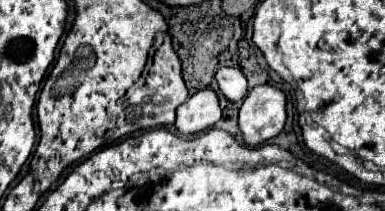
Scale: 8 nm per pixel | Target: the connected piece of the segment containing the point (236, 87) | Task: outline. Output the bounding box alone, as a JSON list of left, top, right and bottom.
[215,68,247,102]

